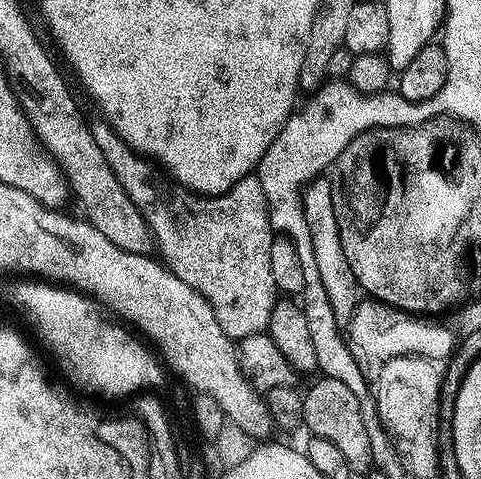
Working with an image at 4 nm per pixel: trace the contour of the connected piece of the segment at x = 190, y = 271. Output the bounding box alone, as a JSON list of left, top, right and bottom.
[89,121,279,341]

